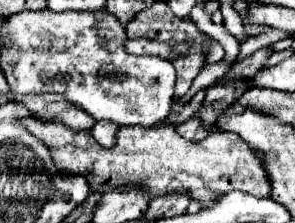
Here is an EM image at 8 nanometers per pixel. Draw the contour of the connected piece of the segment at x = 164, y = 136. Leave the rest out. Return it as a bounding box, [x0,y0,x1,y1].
[18,117,270,207]

